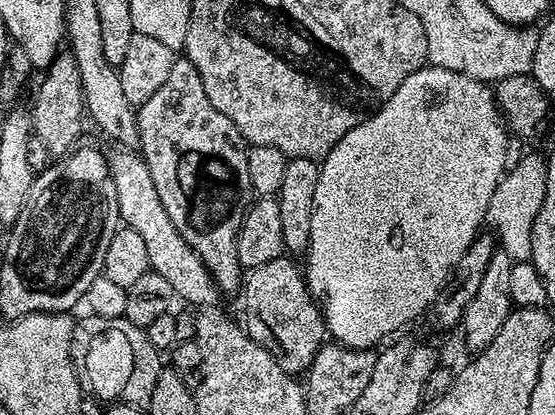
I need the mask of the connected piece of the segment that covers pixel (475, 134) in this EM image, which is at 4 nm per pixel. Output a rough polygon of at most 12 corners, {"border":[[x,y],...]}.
{"border":[[425,66],[319,161],[327,335],[375,349],[481,235],[510,133]]}

